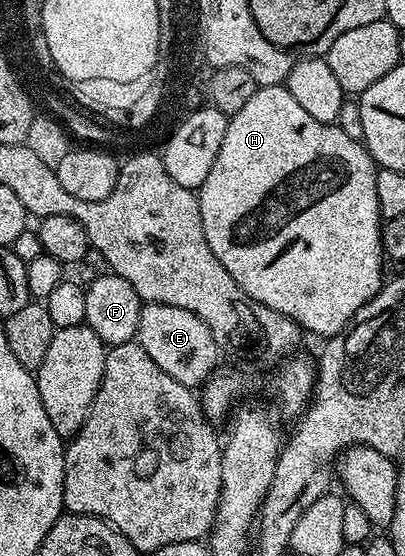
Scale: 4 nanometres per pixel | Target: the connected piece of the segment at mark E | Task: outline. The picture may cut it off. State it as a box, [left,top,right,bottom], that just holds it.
[135,301,218,387]

